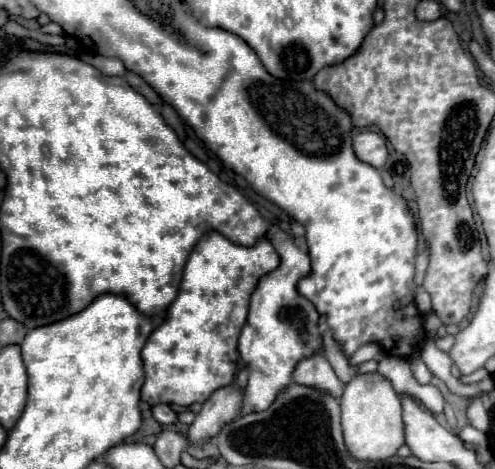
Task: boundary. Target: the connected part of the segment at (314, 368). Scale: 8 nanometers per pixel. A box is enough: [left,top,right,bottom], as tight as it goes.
[293,354,343,398]

